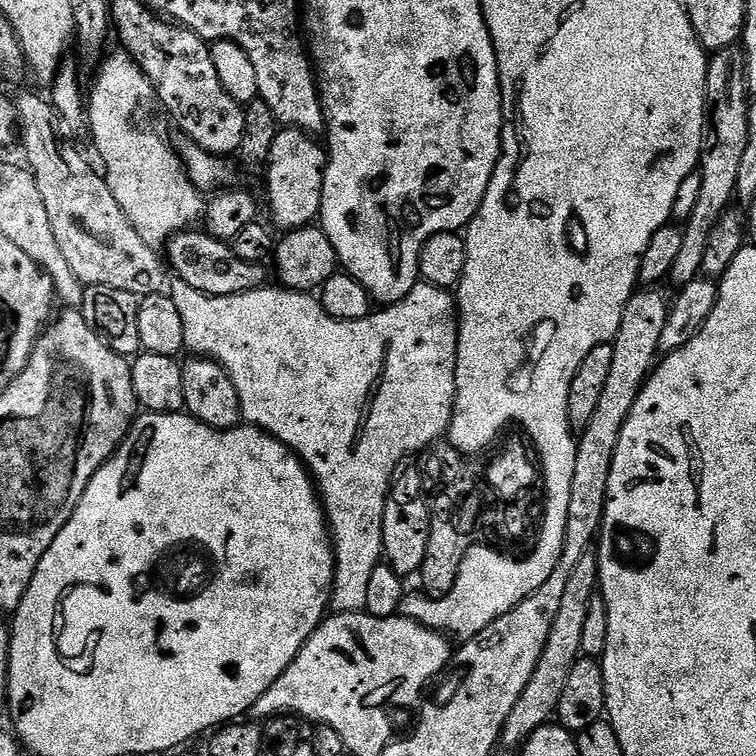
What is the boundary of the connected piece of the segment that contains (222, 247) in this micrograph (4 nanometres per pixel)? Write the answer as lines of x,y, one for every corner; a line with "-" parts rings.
196,231
177,232
167,241
166,260
178,279
194,286
194,290
207,296
236,296
239,292
251,292
265,283
263,272
265,269
261,265
242,262
242,258
234,254
231,243
216,240
209,236
207,231

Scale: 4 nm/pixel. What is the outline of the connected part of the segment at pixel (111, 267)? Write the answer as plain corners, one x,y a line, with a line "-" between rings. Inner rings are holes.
24,92
15,97
16,113
20,119
19,143
24,143
24,156
27,167
37,180
39,193
42,194
43,205
46,206
50,227
54,232
55,241
62,250
63,257
69,262
70,268
84,286
101,284
114,286
114,290
126,290
137,298
148,295
162,295
170,288
170,272
153,245
142,242
138,230
126,218
122,206
110,194
107,179
99,171
96,172
67,144
67,139
60,140
61,129
57,127
58,117
51,103
32,92

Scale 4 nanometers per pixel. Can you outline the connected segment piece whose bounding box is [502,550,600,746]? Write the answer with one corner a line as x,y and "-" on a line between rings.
590,550
582,554
578,566
574,566
574,574
570,574
558,618
554,618
554,626
550,626
550,638
546,638
546,650
542,650
542,658
538,658
538,666
534,666
534,674
530,682
526,682
526,690
522,690
522,698
518,698
514,710
510,710
510,718
506,718
502,737
505,745
523,745
525,740
556,716
562,690
566,690
566,678
570,678
570,670
574,670
577,660
582,656
582,629
586,627
586,614
590,614
590,602
597,595
599,583
600,562
597,553

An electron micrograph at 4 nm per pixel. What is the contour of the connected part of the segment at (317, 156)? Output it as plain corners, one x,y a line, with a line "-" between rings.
281,127
270,146
269,156
266,163
268,169
268,208
272,211
271,223
280,230
309,227
319,217
322,206
322,186
324,175
328,169
328,154
323,143
313,138
309,133
300,128

